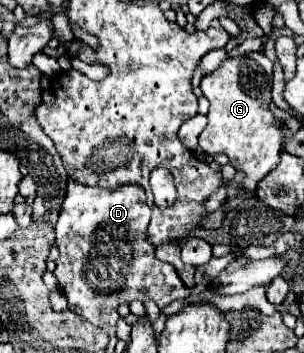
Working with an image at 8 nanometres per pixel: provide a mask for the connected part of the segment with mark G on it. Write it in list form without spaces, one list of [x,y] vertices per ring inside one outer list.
[[[255,51],[245,59],[229,57],[217,71],[201,79],[201,91],[209,99],[211,107],[207,113],[207,125],[199,135],[199,147],[211,157],[225,153],[233,167],[245,171],[247,177],[243,187],[247,191],[255,191],[257,183],[279,165],[283,149],[285,129],[283,125],[277,125],[277,117],[269,109],[271,85],[273,63],[261,51]]]

